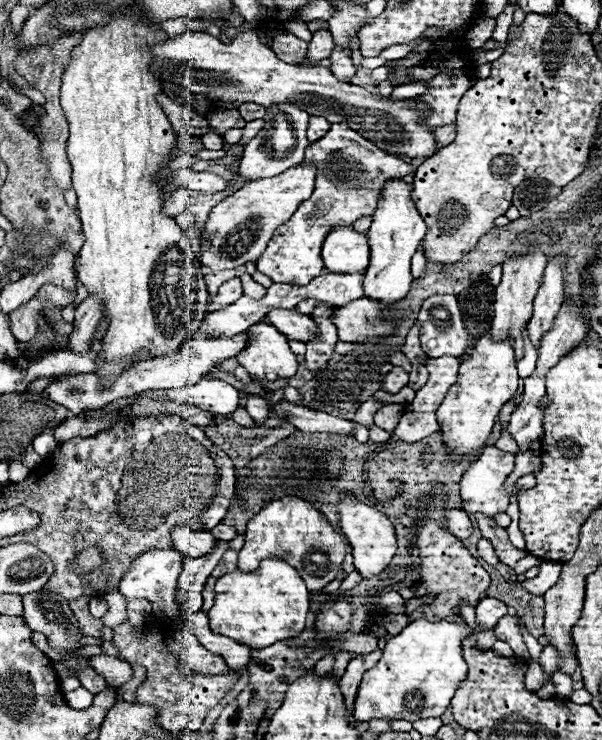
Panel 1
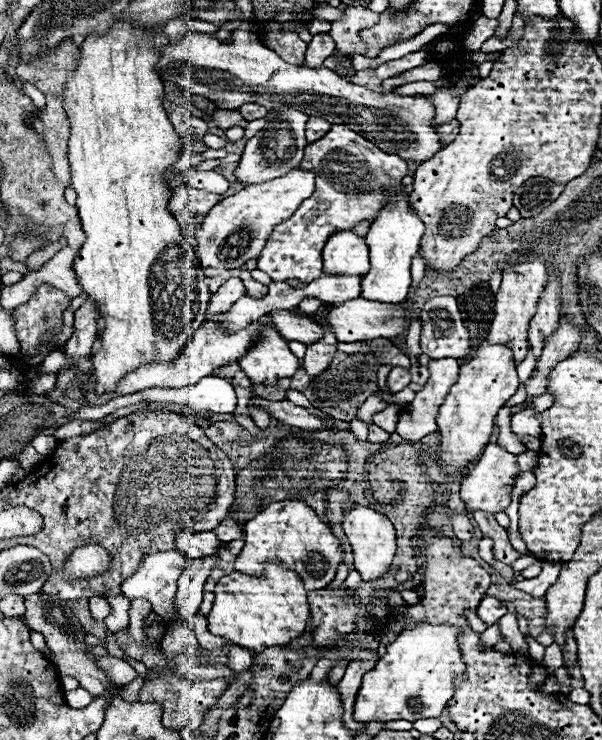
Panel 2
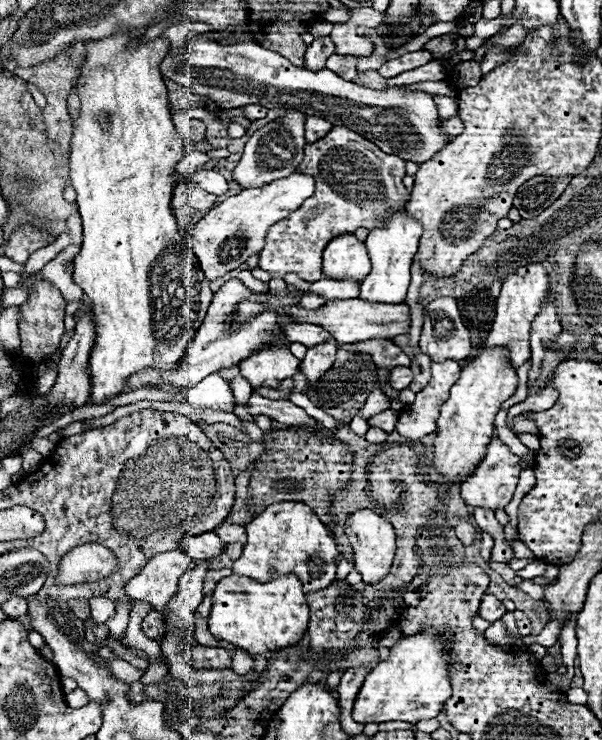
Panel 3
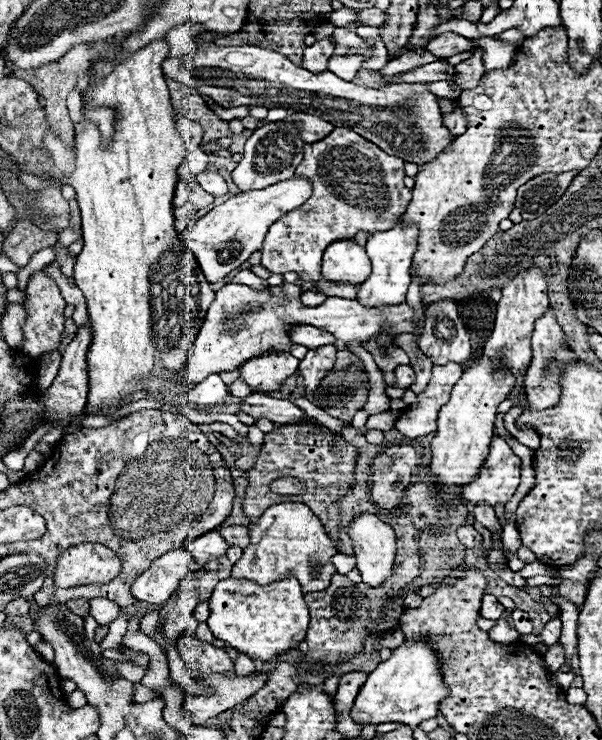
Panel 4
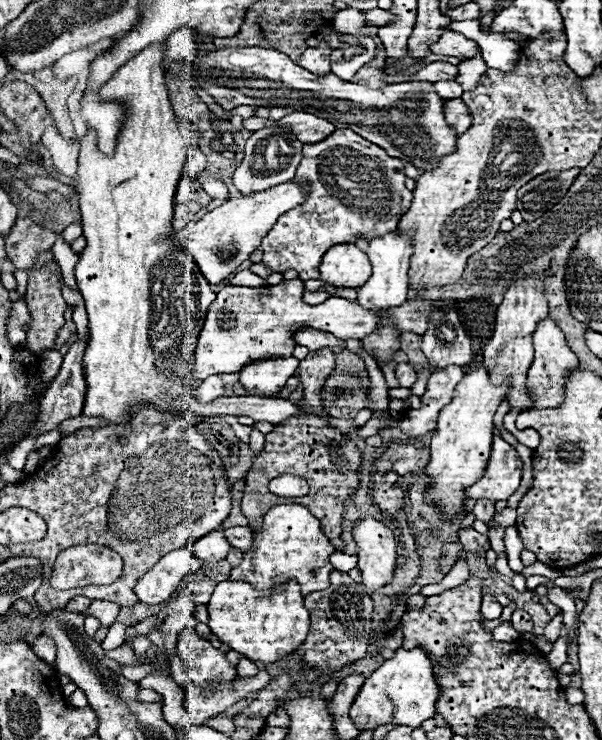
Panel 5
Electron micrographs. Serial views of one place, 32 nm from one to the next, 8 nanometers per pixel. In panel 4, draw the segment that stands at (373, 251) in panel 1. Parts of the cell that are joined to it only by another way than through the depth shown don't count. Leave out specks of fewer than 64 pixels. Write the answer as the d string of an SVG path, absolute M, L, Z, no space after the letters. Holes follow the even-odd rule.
M398 220L392 230L376 232L368 238L366 252L372 260L372 274L358 288L358 300L362 304L374 308L374 306L396 306L406 302L406 290L410 286L410 262L416 248L416 234L418 234L416 226L404 228L402 222Z

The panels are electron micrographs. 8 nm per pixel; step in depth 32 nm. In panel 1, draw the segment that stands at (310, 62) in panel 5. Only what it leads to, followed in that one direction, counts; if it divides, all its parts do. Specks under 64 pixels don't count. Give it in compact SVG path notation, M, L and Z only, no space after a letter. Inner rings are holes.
M320 30L320 32L314 32L314 38L310 40L308 44L308 54L306 58L314 64L318 64L320 60L328 58L330 52L334 50L334 42L332 42L332 36L328 30Z

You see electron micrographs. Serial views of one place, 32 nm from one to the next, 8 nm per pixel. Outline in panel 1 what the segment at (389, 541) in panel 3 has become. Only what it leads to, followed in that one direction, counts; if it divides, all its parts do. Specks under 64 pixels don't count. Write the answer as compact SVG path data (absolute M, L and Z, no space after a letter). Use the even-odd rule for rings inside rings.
M346 496L340 502L340 526L352 546L354 566L362 574L362 578L372 578L372 576L382 574L392 562L394 552L396 552L396 534L394 534L394 526L388 520L388 516L368 504L354 500L352 496Z

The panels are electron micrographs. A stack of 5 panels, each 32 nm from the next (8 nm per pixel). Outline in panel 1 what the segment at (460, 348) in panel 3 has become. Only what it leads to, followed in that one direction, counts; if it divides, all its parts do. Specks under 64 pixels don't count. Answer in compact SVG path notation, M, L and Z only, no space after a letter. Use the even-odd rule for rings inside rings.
M430 296L420 308L416 324L420 326L420 342L428 358L460 358L466 354L468 332L464 328L462 314L454 296Z

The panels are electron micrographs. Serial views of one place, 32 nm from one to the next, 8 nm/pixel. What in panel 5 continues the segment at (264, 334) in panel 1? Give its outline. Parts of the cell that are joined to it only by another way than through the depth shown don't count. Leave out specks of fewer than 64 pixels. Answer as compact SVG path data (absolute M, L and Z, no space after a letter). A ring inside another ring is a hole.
M272 358L248 364L240 372L240 384L246 388L248 396L268 396L274 398L284 388L286 380L294 376L298 368L296 358Z

